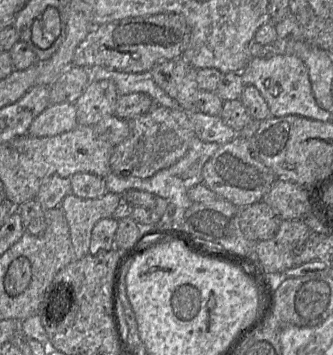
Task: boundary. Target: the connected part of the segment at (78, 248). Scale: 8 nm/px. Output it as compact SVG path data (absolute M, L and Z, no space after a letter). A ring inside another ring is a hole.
M112 192L96 199L83 199L70 193L62 200L59 207L69 226L74 260L89 254L93 227L99 220L112 217L122 201L122 195Z

